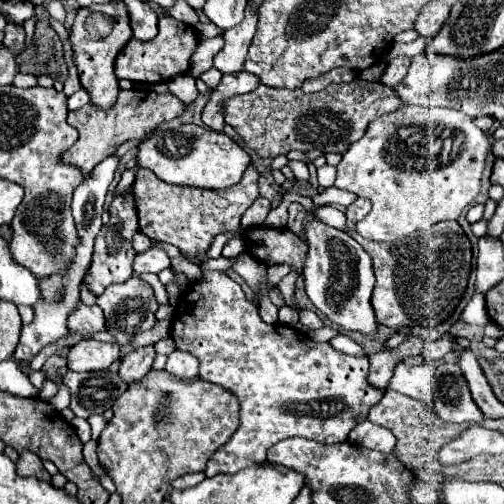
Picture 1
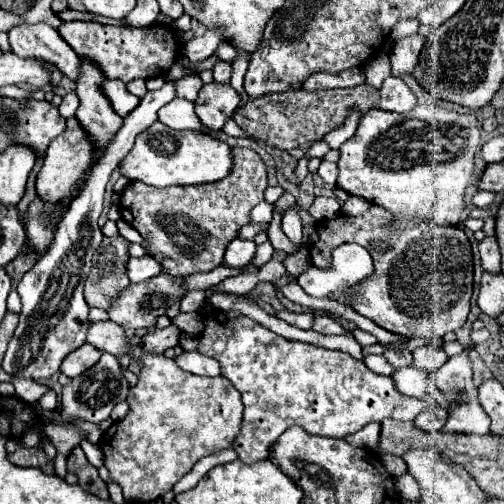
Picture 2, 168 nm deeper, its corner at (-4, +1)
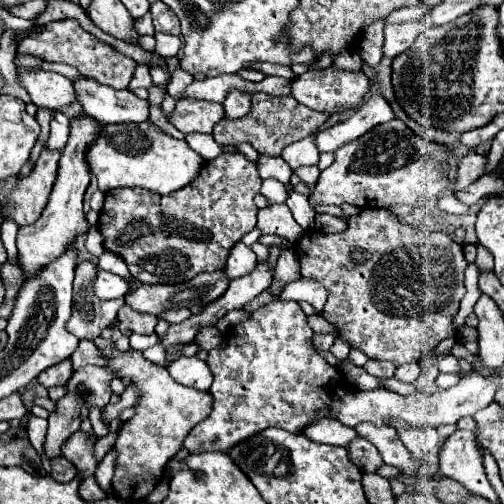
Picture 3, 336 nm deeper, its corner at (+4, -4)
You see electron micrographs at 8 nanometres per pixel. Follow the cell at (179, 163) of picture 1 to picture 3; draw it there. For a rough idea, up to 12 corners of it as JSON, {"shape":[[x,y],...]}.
{"shape":[[150,121],[104,125],[88,149],[104,193],[168,195],[206,161]]}

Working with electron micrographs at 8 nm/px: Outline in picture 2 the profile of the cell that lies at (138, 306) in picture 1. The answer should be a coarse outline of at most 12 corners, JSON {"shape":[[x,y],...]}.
{"shape":[[158,274],[130,284],[112,302],[110,320],[152,328],[186,296],[180,278]]}

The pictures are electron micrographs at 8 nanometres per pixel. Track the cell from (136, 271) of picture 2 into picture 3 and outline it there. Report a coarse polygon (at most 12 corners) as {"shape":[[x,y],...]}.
{"shape":[[98,271],[94,293],[100,299],[124,297],[130,279]]}

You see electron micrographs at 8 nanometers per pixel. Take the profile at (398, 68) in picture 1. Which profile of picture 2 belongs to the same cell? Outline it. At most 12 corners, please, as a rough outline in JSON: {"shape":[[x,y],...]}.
{"shape":[[420,34],[392,46],[392,74],[412,74],[424,38]]}

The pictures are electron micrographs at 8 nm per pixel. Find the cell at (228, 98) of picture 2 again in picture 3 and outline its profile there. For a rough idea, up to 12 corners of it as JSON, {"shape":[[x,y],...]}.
{"shape":[[180,99],[170,123],[182,133],[212,133],[220,103]]}

